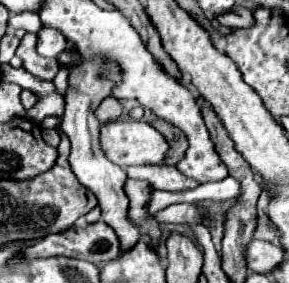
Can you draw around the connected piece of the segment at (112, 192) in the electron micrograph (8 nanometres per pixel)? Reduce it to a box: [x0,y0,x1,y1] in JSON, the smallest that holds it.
[57,46,141,250]

